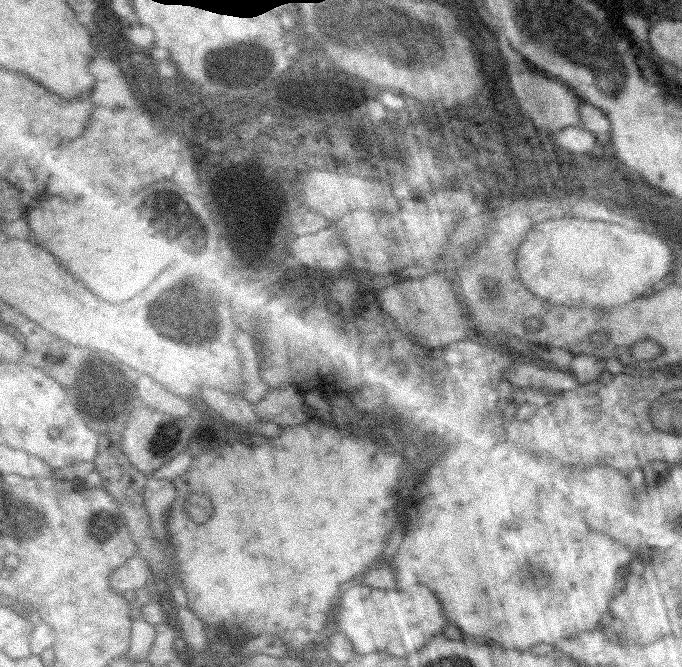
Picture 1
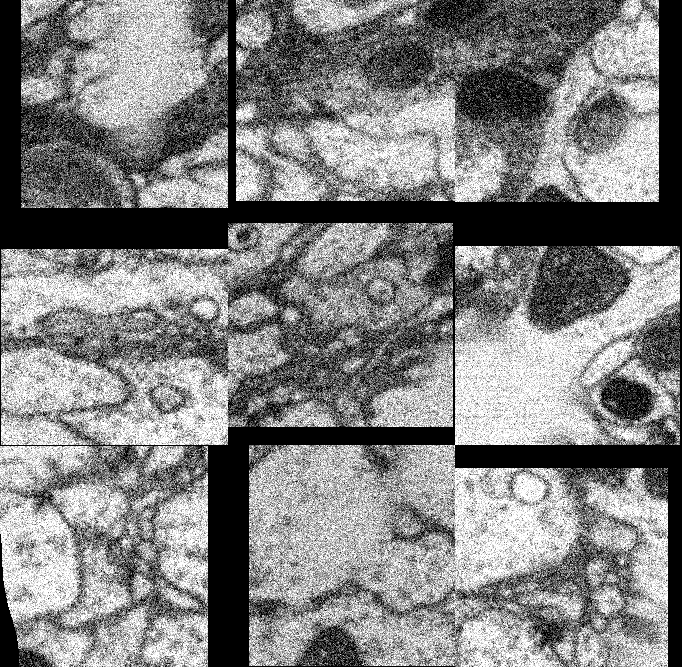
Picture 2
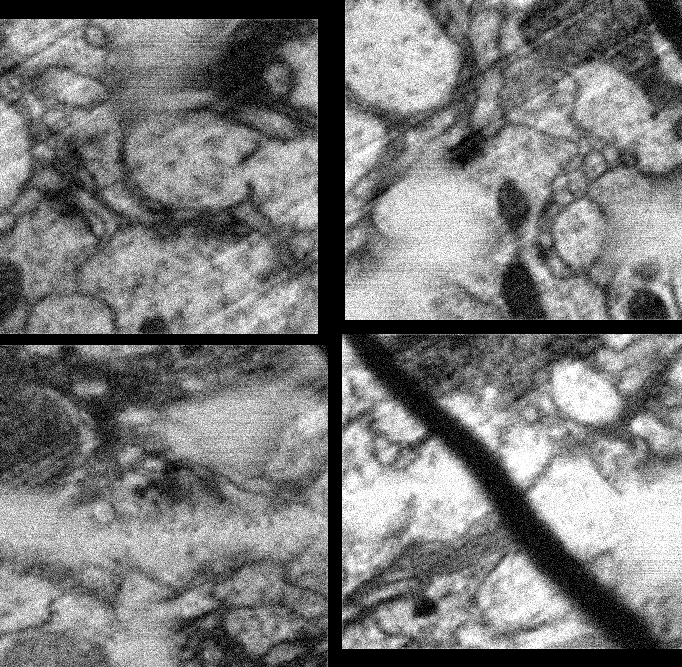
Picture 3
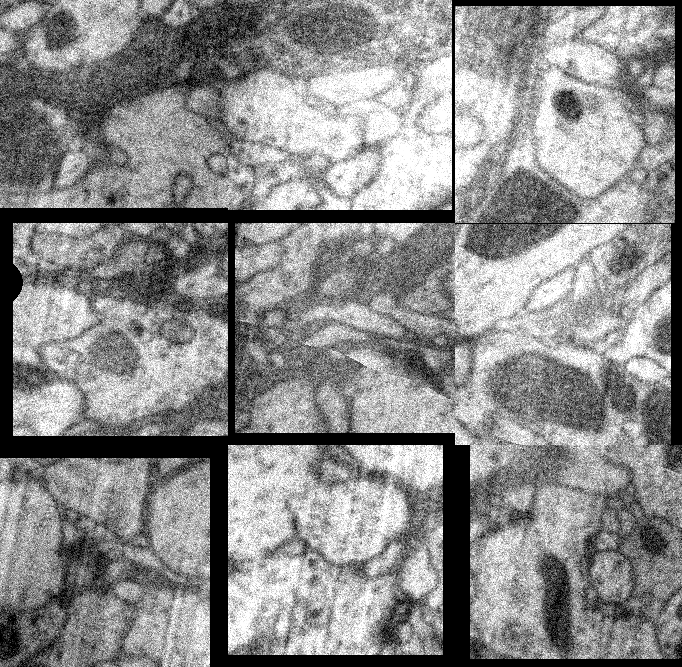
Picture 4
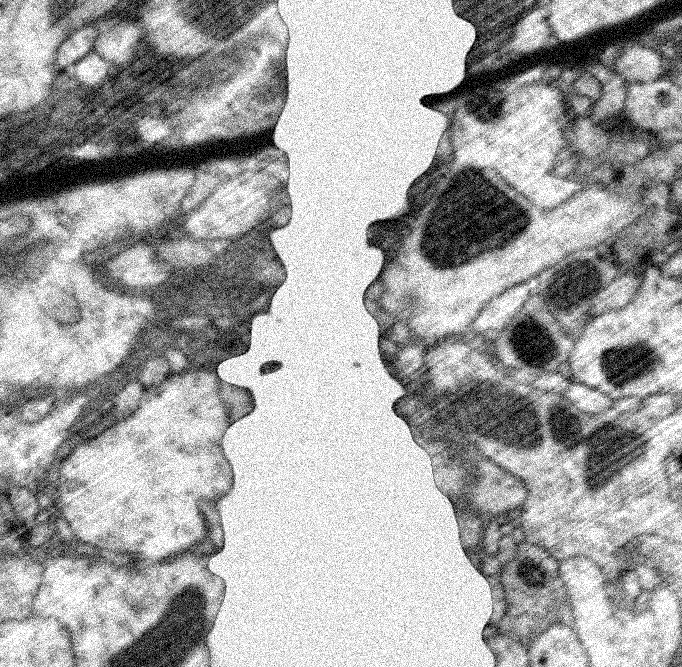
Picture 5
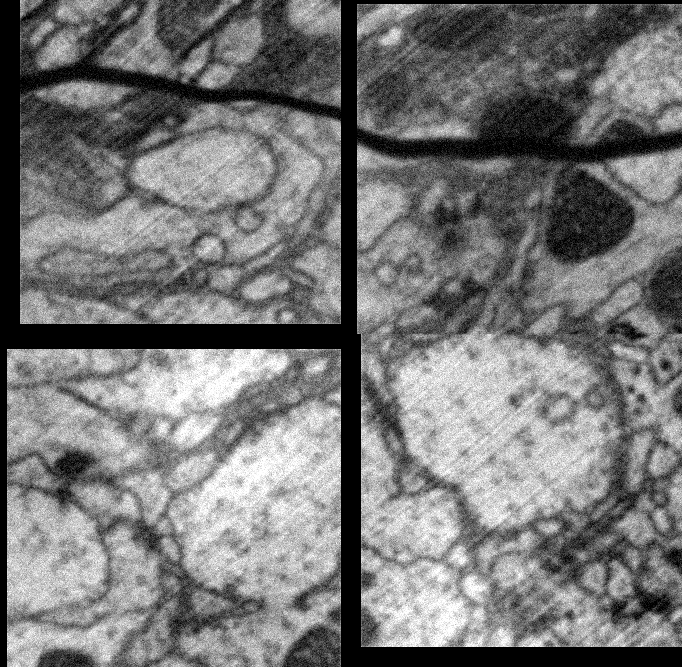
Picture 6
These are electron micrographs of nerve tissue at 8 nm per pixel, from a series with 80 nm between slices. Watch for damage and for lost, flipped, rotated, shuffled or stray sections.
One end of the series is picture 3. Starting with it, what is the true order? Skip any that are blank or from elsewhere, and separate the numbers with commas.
3, 4, 5, 2, 6, 1

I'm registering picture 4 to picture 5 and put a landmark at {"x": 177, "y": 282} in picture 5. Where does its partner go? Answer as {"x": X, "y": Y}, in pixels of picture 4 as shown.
{"x": 250, "y": 283}

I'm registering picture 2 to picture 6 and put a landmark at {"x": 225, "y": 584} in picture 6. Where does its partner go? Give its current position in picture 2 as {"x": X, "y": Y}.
{"x": 203, "y": 588}

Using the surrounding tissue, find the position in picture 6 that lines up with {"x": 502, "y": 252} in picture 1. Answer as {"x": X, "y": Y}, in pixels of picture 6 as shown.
{"x": 298, "y": 154}

